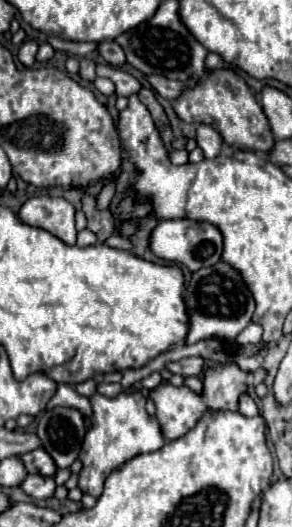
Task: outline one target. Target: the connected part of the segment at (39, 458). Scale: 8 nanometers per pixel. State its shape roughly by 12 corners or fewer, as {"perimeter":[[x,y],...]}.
{"perimeter":[[42,448],[22,454],[30,474],[54,476],[58,466]]}

